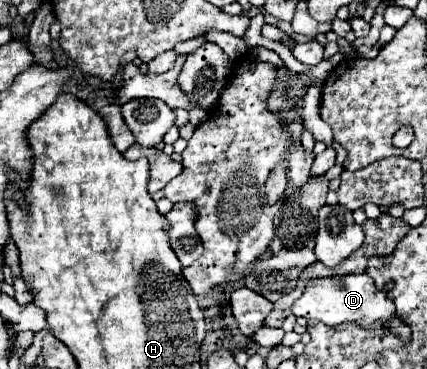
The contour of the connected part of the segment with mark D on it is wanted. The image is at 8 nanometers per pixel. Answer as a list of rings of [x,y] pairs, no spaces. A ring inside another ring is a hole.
[[[348,274],[348,276],[332,276],[332,278],[318,278],[308,282],[304,294],[294,304],[294,316],[306,320],[320,320],[324,324],[336,326],[344,322],[352,322],[360,328],[368,328],[376,322],[386,326],[390,334],[394,334],[402,344],[410,344],[410,326],[398,318],[394,312],[394,302],[386,296],[386,292],[378,290],[374,280],[368,274]]]

